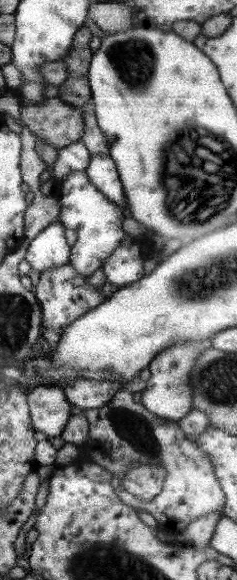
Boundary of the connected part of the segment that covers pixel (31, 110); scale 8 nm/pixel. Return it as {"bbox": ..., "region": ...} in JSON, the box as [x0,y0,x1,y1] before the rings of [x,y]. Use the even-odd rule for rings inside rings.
{"bbox":[20,98,84,149],"region":[[[47,98],[40,104],[30,104],[30,100],[21,100],[20,124],[25,125],[37,139],[54,145],[58,149],[66,148],[84,136],[84,114],[72,105],[58,99]]]}

